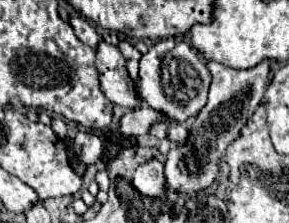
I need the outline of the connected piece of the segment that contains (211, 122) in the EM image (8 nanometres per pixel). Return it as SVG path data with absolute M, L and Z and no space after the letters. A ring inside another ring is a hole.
M263 60L261 64L247 70L227 68L219 62L209 62L207 68L211 72L207 106L195 116L195 122L189 128L189 140L185 140L185 144L173 146L165 156L165 192L189 196L211 186L219 176L221 156L225 154L227 146L237 140L241 128L253 116L255 108L263 104L271 60Z

